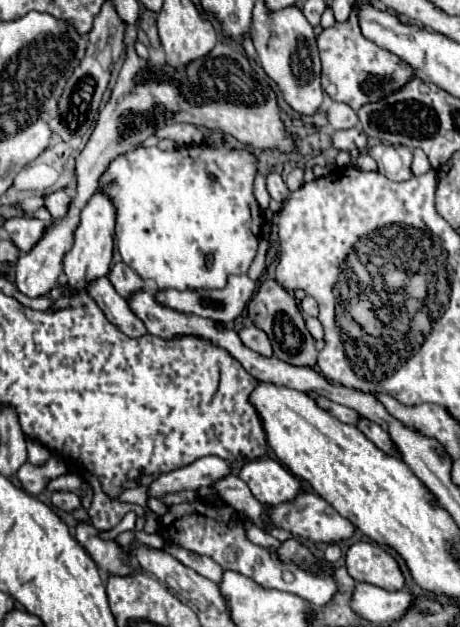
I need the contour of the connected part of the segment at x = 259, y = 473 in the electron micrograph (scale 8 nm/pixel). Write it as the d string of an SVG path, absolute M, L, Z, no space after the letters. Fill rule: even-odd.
M259 458L247 462L241 468L239 476L249 484L253 496L269 506L291 502L295 500L295 496L305 492L303 484L273 458Z

